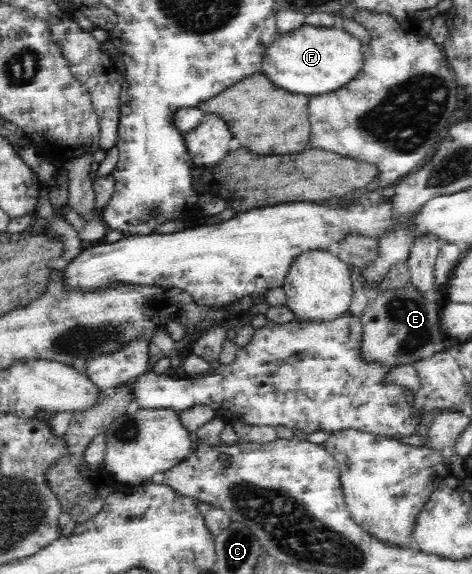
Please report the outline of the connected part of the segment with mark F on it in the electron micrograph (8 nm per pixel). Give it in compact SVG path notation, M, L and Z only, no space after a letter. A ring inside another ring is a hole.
M304 24L277 34L265 47L260 73L278 89L299 94L337 90L353 78L362 65L364 44L345 29Z

